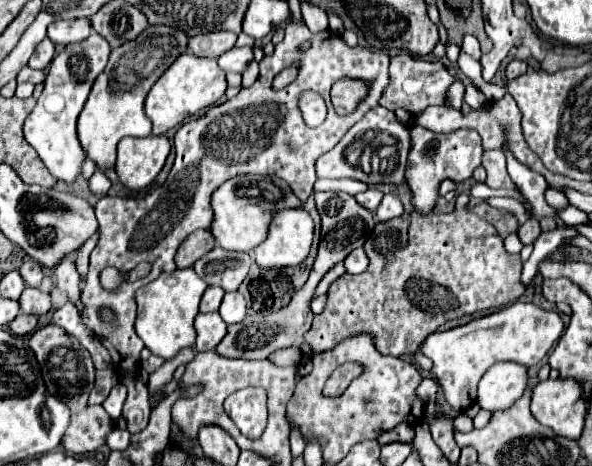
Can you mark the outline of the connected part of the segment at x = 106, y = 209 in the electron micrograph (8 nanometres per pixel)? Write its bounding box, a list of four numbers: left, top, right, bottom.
[81,19,391,377]

